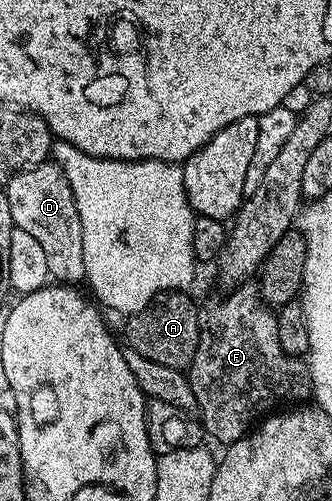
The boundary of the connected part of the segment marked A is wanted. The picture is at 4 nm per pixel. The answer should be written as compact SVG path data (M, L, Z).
M167 294L150 308L128 319L126 347L132 348L141 358L159 362L161 366L190 369L199 345L199 308L187 294Z

